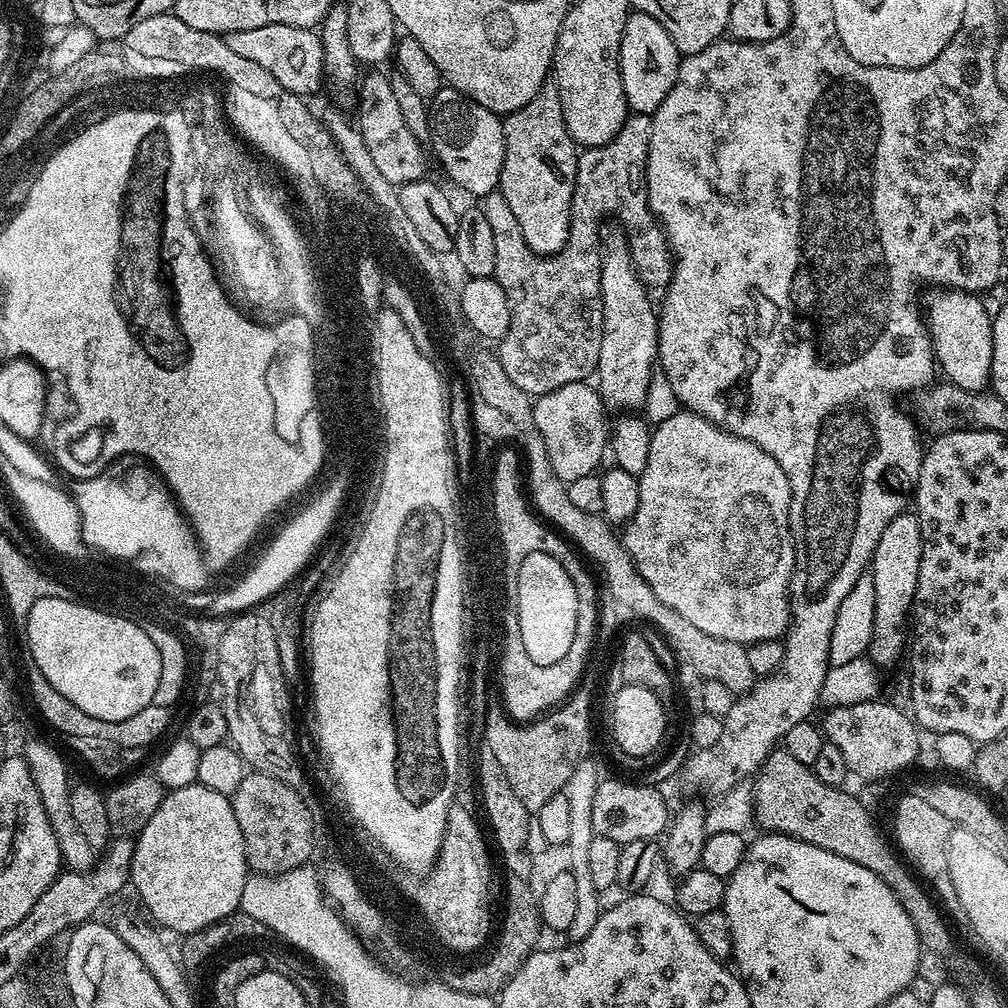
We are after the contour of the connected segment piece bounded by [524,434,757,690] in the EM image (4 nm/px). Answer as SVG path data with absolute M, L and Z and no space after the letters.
M532 434L526 450L524 452L527 460L526 484L533 507L543 519L559 529L593 565L594 563L600 564L601 570L604 571L604 580L608 583L609 593L607 592L607 595L621 609L629 608L634 615L641 616L642 619L649 620L652 624L657 624L664 631L669 646L680 655L678 657L686 658L704 680L720 680L733 690L751 689L757 675L750 668L747 647L722 638L714 638L706 634L706 630L698 630L694 622L682 618L682 614L678 614L673 608L663 604L648 588L648 583L640 577L640 572L636 569L636 564L628 555L628 551L625 550L624 541L618 535L617 529L610 526L603 515L580 510L574 502L570 501L567 485L558 477L554 472L554 467L550 464L543 438L539 434Z

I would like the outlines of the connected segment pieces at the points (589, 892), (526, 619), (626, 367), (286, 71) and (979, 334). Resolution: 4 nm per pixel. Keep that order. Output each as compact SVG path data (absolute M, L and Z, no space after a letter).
M590 758L576 760L572 766L571 776L566 785L566 794L570 804L570 834L566 845L568 851L567 871L571 872L576 888L576 912L574 923L569 926L566 933L567 939L572 942L580 941L594 930L594 922L598 922L601 910L599 908L599 894L590 882L589 851L595 832L593 830L593 794L602 779L599 766Z
M548 553L530 554L518 572L516 602L522 642L526 644L531 661L548 667L565 657L574 641L578 598L575 597L574 583L562 568L562 562Z
M614 240L605 245L602 258L600 285L603 300L603 336L596 371L596 386L605 409L620 414L643 407L659 357L659 321L655 305L651 304L646 292L647 285L633 261L631 247Z
M267 24L254 26L254 30L229 32L224 36L224 41L241 58L258 62L258 66L270 70L270 74L278 78L280 85L296 97L312 96L319 88L321 91L324 84L324 51L320 37L313 29Z
M940 290L926 304L926 323L932 336L932 351L936 353L938 368L945 372L946 380L957 384L963 390L983 392L989 387L992 378L992 316L984 309L979 295L959 290Z

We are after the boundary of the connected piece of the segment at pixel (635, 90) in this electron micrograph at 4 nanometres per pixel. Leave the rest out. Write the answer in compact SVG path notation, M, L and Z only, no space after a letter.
M633 11L629 15L620 43L620 73L626 90L628 107L636 114L651 114L662 106L666 94L678 78L682 53L676 49L670 34L650 14Z

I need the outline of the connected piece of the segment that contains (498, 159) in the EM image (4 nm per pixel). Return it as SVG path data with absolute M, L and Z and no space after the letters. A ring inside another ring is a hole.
M441 88L430 108L430 148L435 163L437 160L444 167L445 174L462 191L477 198L497 191L504 161L504 126L497 113L454 88Z

